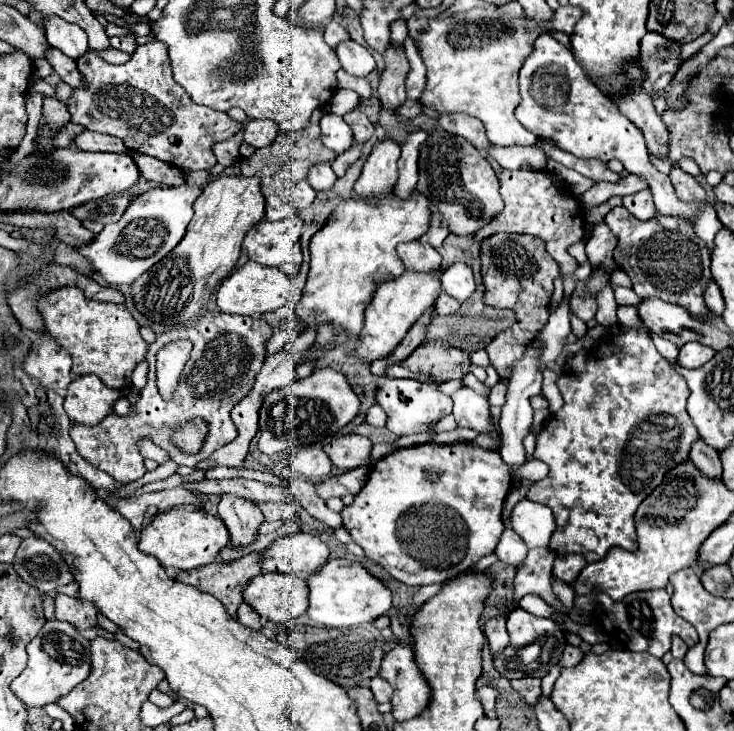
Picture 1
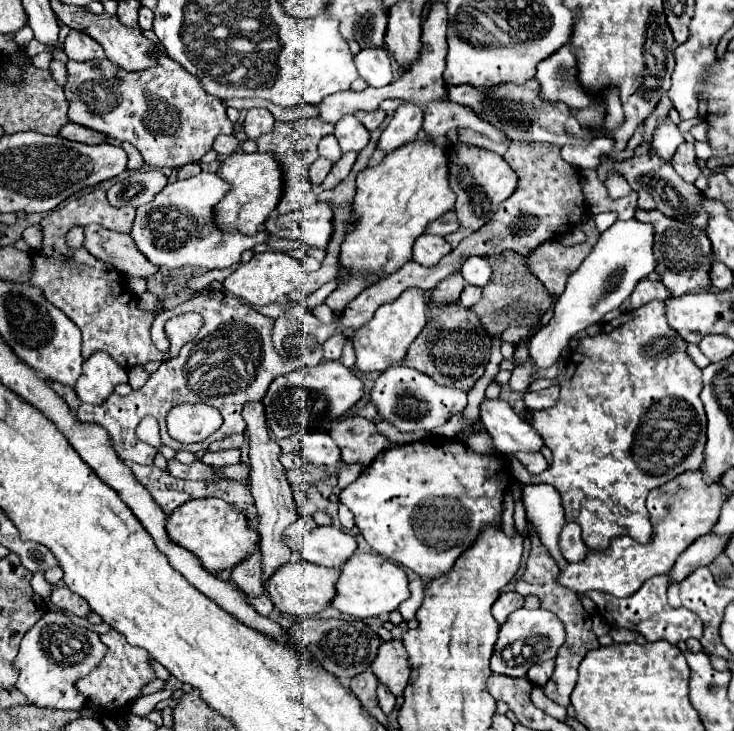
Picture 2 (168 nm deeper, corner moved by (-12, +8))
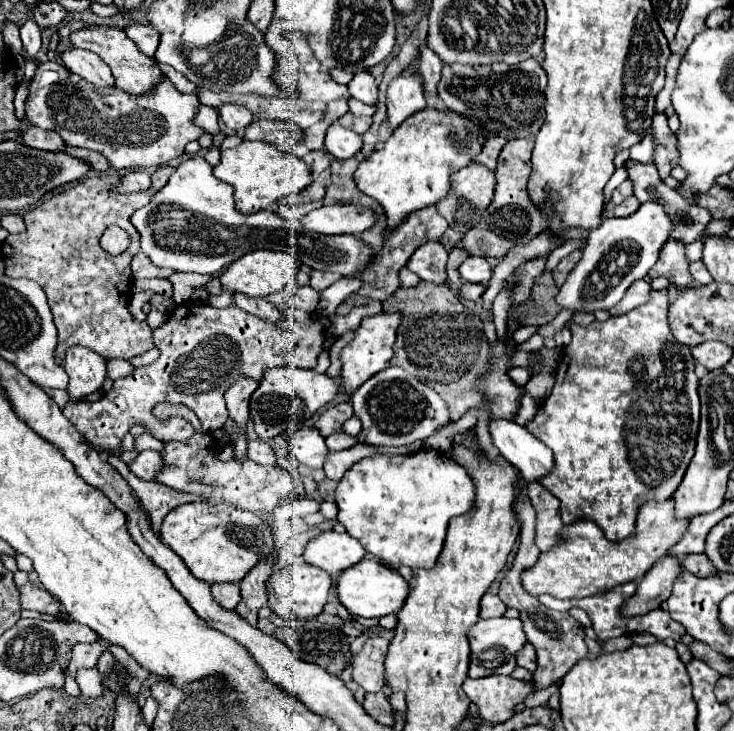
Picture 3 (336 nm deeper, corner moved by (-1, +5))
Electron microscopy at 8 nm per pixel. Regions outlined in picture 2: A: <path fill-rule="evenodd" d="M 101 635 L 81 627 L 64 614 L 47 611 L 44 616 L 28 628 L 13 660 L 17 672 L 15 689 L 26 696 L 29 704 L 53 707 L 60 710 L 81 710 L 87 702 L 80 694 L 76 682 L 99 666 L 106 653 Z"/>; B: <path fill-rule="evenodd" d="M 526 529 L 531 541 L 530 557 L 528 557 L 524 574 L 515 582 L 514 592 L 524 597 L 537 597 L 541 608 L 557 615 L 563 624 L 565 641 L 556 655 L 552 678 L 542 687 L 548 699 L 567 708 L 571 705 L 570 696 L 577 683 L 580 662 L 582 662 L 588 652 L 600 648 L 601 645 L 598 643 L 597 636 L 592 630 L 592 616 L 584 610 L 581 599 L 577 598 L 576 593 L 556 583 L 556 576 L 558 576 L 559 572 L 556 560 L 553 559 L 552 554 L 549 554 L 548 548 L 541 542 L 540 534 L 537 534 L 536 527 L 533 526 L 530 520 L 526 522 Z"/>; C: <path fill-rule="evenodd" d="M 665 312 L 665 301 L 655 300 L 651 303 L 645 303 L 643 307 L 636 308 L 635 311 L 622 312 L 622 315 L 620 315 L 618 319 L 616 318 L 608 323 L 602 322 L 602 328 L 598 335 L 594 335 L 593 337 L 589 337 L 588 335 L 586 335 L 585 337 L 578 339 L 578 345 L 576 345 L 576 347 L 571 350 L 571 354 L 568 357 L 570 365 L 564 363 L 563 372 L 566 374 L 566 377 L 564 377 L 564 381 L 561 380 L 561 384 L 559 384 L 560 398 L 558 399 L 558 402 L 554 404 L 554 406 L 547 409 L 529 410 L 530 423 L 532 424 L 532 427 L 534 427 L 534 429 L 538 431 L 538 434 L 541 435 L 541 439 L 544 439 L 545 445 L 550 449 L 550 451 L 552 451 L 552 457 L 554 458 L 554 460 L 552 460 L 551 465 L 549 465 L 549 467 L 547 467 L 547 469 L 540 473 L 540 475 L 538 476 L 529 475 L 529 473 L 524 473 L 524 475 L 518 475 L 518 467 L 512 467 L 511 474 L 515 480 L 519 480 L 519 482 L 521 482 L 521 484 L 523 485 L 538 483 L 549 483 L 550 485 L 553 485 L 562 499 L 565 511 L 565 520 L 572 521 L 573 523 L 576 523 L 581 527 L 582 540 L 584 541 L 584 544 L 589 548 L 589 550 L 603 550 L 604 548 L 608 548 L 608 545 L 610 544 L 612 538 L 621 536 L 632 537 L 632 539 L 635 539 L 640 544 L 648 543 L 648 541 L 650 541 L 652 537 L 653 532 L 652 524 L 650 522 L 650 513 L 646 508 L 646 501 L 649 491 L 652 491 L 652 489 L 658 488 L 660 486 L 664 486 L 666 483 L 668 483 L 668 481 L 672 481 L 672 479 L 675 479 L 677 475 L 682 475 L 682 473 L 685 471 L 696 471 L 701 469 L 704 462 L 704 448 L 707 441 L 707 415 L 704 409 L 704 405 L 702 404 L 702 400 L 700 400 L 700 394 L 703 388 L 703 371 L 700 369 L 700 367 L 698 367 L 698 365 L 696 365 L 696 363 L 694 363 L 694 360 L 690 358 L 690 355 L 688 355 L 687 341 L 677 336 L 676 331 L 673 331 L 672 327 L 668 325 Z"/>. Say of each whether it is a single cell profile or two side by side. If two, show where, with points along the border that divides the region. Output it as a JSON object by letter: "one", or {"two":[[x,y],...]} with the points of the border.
{"A":"one","B":"one","C":"one"}

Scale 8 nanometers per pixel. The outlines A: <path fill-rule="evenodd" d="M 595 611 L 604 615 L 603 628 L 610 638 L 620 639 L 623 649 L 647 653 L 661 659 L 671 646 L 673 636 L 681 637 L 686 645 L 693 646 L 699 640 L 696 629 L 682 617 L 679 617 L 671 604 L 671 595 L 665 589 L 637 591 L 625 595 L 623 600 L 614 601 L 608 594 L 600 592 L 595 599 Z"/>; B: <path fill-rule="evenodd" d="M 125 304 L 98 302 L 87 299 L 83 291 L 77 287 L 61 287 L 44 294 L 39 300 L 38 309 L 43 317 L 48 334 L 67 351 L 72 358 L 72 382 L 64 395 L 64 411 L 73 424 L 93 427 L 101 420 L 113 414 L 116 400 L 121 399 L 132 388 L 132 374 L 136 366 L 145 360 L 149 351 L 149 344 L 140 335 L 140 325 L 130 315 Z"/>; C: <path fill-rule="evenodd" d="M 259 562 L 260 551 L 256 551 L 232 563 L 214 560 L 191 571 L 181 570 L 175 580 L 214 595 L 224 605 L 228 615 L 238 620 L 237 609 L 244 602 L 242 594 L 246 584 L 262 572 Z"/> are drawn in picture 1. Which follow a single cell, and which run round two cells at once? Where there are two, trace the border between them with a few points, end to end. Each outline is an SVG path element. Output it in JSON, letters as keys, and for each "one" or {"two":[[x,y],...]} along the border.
{"A":"one","B":{"two":[[74,377],[83,374],[95,374],[108,387],[117,388],[124,393]]},"C":"one"}

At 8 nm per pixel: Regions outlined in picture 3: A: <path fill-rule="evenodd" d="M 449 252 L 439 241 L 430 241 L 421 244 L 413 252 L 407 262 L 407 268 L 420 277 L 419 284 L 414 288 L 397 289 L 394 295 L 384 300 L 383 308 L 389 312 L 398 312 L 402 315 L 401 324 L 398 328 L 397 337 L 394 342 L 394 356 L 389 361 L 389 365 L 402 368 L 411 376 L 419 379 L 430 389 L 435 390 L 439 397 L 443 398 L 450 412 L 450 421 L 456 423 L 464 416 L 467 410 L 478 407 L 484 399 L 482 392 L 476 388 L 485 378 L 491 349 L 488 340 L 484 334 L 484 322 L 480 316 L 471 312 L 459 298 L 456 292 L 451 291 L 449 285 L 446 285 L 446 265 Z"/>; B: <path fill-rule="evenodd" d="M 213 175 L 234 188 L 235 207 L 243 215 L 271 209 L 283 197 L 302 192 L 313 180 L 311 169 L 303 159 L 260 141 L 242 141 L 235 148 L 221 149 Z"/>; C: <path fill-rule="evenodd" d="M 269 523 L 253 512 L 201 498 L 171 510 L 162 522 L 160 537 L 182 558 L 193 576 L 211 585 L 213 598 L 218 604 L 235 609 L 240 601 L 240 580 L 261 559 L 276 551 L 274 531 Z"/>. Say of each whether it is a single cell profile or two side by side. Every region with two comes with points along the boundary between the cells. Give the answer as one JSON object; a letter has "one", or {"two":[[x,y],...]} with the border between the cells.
{"A":{"two":[[420,279],[434,283],[445,283]]},"B":"one","C":{"two":[[238,583],[236,581],[220,581],[210,584]]}}

